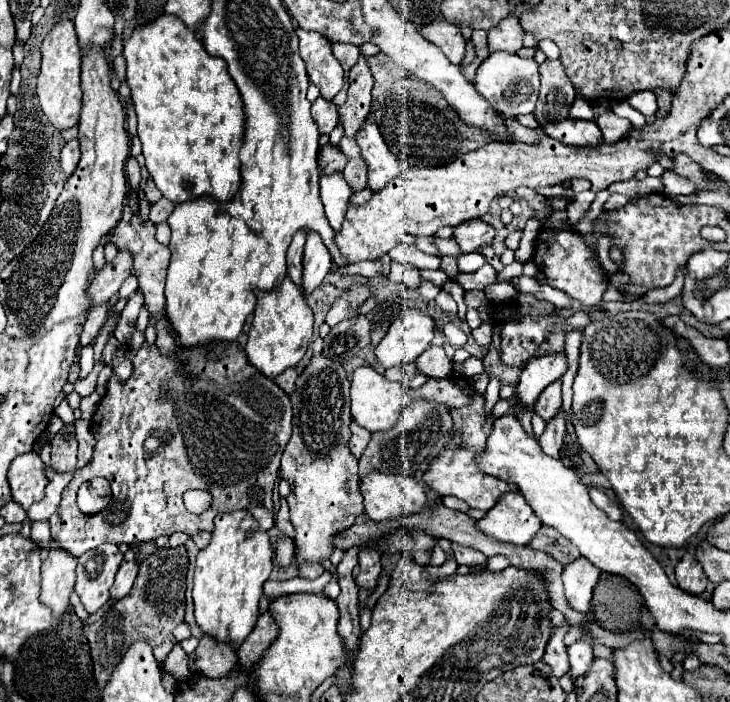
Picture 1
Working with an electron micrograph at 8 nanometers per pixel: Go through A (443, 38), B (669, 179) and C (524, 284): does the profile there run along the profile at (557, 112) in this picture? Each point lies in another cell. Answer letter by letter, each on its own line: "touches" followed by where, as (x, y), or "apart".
A: apart
B: apart
C: apart

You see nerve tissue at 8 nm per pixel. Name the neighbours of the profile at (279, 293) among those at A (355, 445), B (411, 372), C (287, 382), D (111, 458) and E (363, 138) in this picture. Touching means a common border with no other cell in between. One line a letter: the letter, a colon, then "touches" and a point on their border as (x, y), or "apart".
A: apart
B: apart
C: touches (284, 371)
D: touches (256, 367)
E: apart

